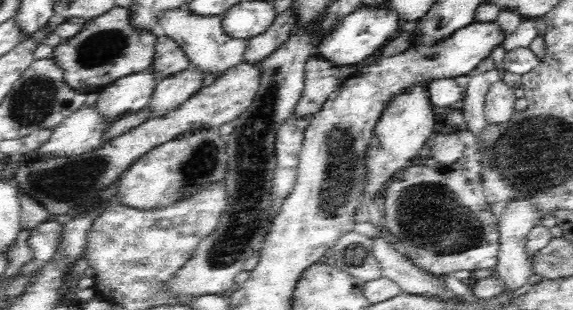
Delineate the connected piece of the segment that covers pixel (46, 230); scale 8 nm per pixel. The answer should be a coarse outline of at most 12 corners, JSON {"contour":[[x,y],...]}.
{"contour":[[45,221],[32,229],[28,245],[39,263],[53,259],[61,225]]}

